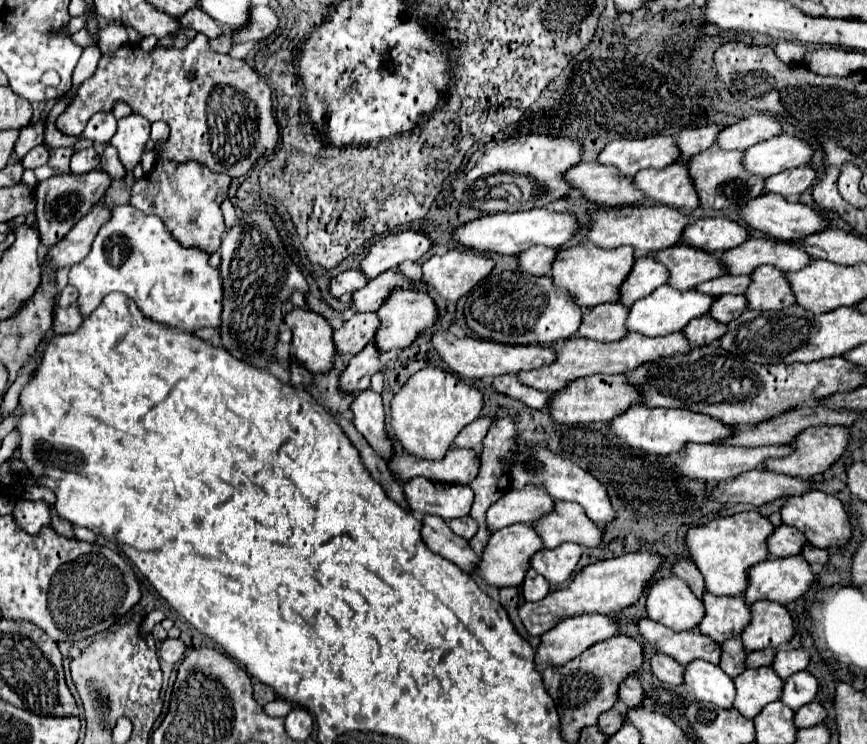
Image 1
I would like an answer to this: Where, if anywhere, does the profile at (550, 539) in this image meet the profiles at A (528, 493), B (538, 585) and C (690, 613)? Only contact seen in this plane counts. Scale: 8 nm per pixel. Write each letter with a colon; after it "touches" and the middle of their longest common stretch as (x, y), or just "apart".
A: touches (547, 513)
B: apart
C: apart

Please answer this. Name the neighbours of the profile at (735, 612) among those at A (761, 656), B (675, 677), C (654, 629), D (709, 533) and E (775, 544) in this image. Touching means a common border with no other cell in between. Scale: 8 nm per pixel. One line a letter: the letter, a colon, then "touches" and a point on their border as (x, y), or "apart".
A: apart
B: apart
C: touches (708, 635)
D: touches (723, 595)
E: apart

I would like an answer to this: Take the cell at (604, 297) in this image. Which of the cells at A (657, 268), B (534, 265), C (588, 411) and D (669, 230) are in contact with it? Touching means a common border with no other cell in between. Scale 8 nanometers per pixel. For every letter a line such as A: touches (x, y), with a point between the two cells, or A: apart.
A: touches (624, 280)
B: touches (553, 261)
C: apart
D: touches (609, 248)

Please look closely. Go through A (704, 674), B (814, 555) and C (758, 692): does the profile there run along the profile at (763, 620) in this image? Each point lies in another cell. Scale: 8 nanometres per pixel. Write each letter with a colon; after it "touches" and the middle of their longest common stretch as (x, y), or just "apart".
A: apart
B: apart
C: apart

